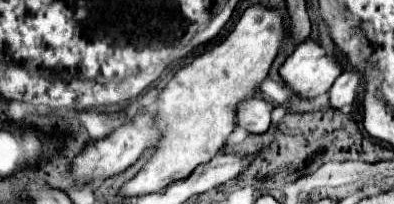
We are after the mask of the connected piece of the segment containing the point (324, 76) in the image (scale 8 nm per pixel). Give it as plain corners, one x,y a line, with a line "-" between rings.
313,40
299,44
279,68
285,86
299,98
311,100
329,90
329,84
341,74
341,66
327,56
323,46

